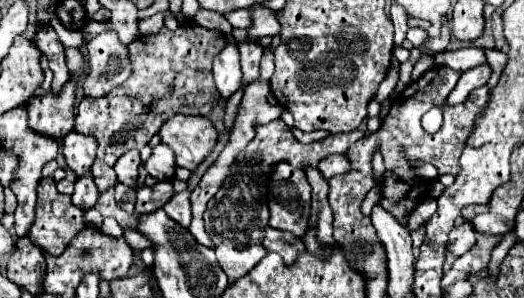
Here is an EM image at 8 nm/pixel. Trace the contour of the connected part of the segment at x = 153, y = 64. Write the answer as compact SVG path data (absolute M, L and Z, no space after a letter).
M184 22L174 32L162 28L158 34L140 36L126 46L132 60L132 76L100 100L84 96L74 124L76 132L98 138L98 154L90 170L98 190L116 184L114 162L130 148L142 150L168 116L176 112L206 116L218 106L220 92L216 92L212 80L212 58L224 48L224 42L226 36L222 32L202 28L196 22Z

